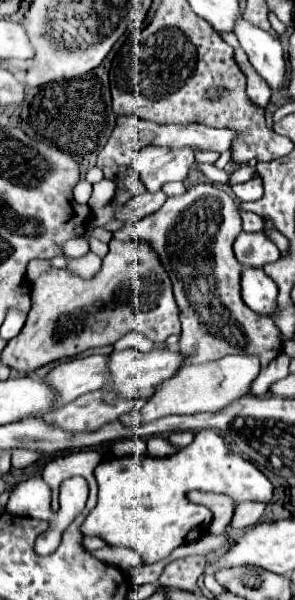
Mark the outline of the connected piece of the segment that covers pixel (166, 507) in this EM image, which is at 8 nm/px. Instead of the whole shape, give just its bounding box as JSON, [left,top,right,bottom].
[81,429,273,565]

